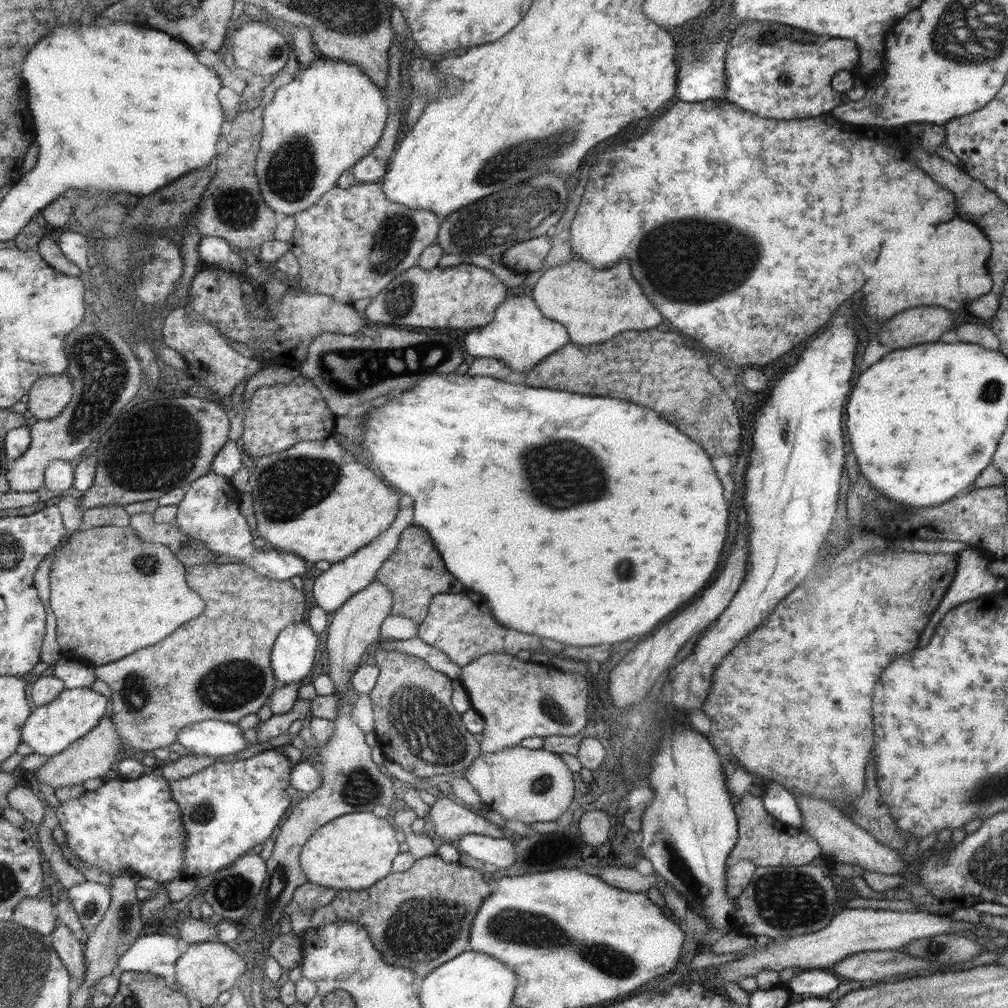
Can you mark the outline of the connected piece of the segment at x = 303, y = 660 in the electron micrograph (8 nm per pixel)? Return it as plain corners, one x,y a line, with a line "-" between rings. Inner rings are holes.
304,622
288,626
280,635
271,653
271,666
278,685
288,685
306,681
306,674
312,670
314,660
318,659
318,636
311,626

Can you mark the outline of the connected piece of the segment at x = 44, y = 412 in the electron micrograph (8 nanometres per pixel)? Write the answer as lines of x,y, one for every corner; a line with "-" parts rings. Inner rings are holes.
66,373
40,378
28,395
31,412
39,420
58,418
68,409
75,394
74,380

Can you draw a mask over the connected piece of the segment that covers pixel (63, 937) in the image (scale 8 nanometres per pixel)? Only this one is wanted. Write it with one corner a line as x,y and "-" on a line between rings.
58,922
53,940
60,956
71,970
74,990
78,990
86,982
86,974
88,974
87,946
80,942
80,935
74,932
70,926
62,924
62,922

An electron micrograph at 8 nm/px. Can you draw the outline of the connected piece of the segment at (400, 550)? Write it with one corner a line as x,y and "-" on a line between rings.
416,525
400,534
399,546
375,574
375,580
388,586
394,596
395,604
390,616
404,616
418,626
426,619
429,604
436,595
458,594
464,590
460,581
456,582
456,578
448,572
430,534

